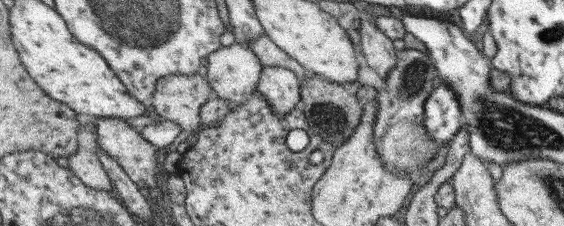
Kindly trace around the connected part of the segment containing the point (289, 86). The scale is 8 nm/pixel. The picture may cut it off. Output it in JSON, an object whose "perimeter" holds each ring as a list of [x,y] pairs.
{"perimeter":[[[265,66],[259,90],[268,97],[278,115],[286,115],[303,104],[303,82],[298,70]]]}

